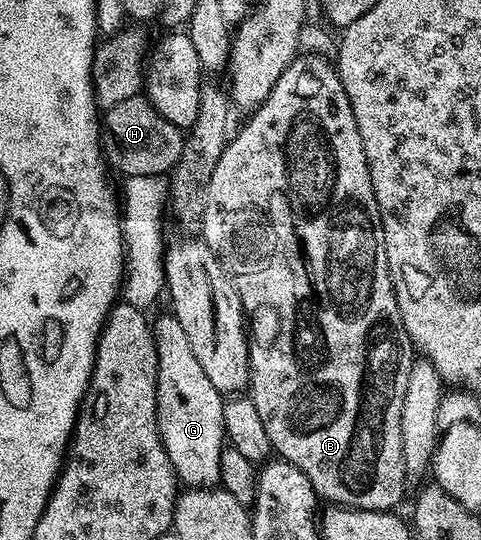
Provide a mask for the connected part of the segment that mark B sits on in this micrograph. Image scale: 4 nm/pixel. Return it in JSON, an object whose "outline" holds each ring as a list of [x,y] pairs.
{"outline":[[[302,53],[294,58],[282,77],[278,77],[264,102],[249,114],[252,116],[248,124],[229,138],[222,157],[218,157],[218,165],[214,165],[214,173],[206,189],[202,238],[220,258],[220,264],[228,272],[244,307],[250,398],[254,405],[258,405],[258,417],[262,417],[262,425],[266,425],[266,437],[270,437],[273,452],[302,469],[325,504],[353,507],[359,511],[390,511],[399,508],[400,498],[404,495],[402,397],[406,397],[406,381],[414,362],[414,348],[403,327],[386,261],[384,230],[378,201],[374,197],[374,185],[370,181],[366,149],[362,149],[362,133],[358,133],[358,121],[354,121],[354,109],[350,109],[350,99],[346,97],[346,89],[342,89],[340,74],[329,60],[327,63],[324,59],[327,58],[320,53]]]}

